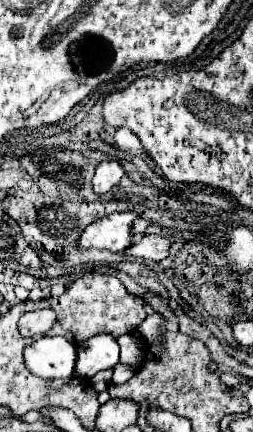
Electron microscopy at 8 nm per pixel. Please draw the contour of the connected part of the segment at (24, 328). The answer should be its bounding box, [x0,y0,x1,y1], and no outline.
[18,308,56,336]

